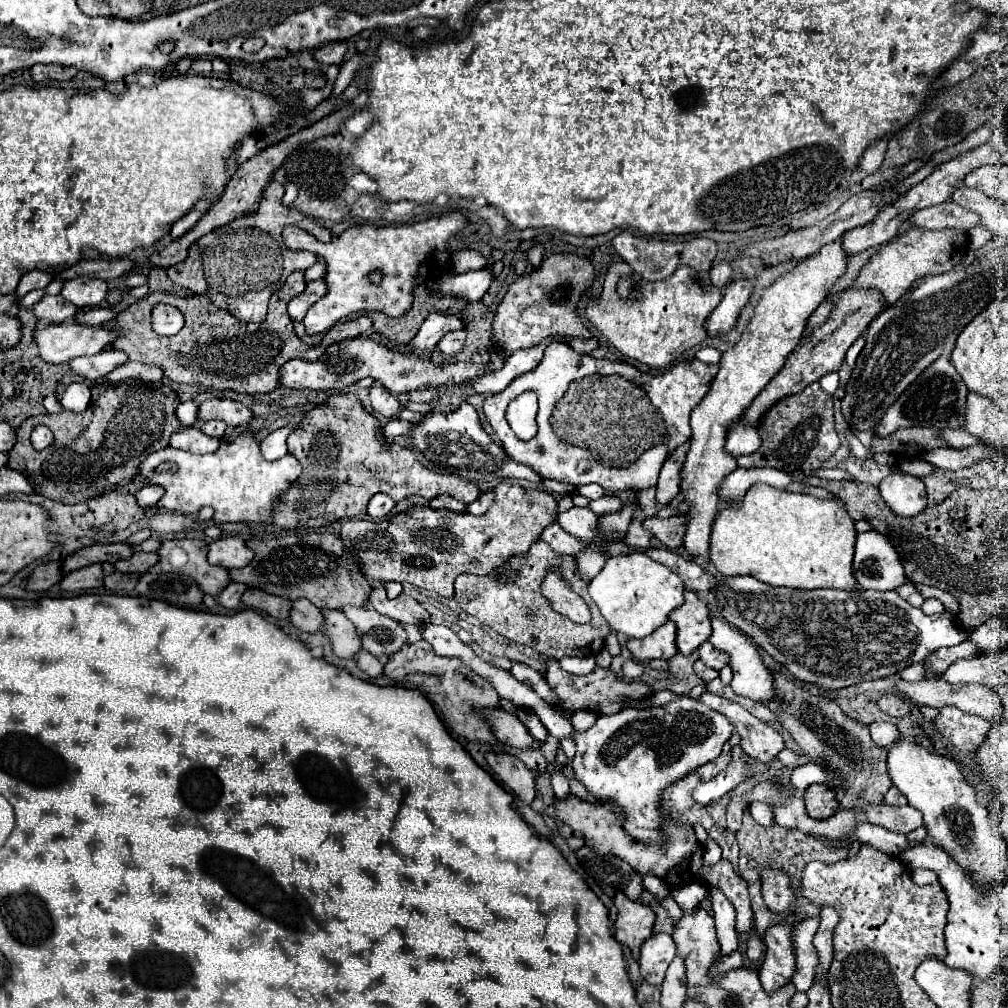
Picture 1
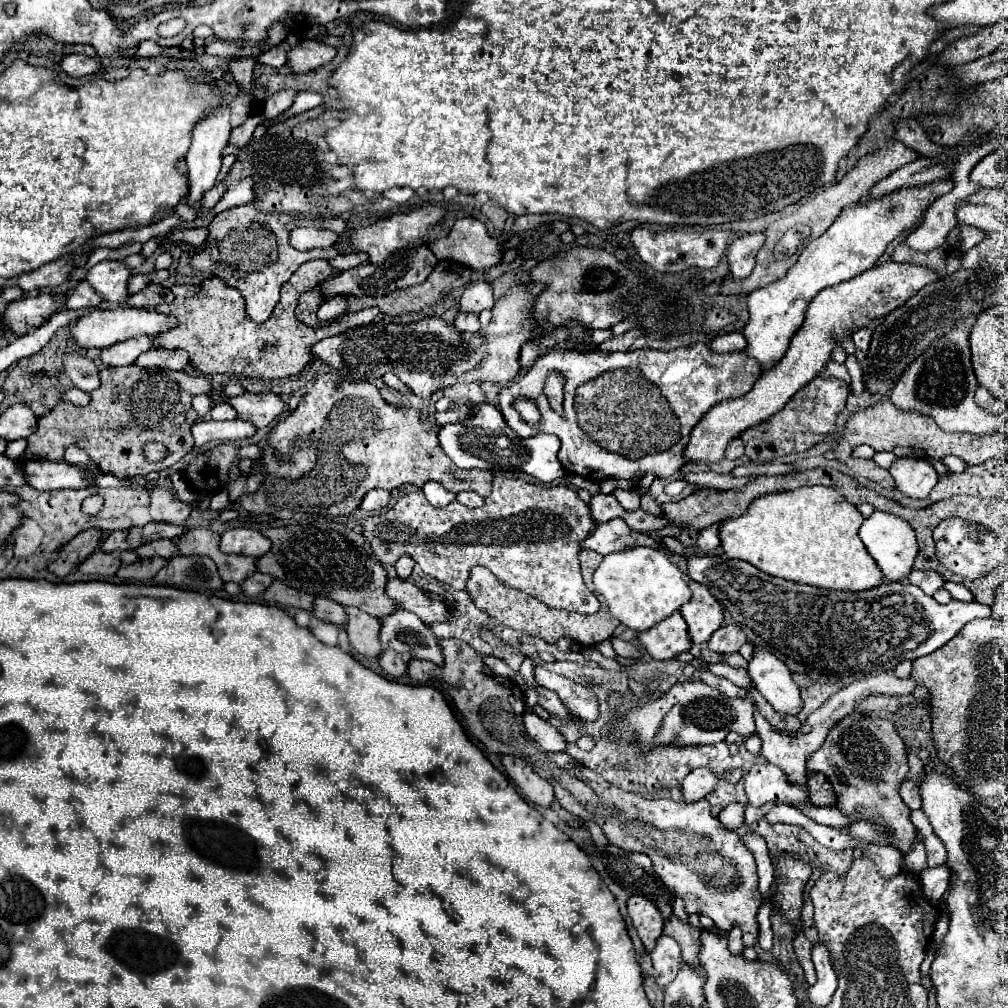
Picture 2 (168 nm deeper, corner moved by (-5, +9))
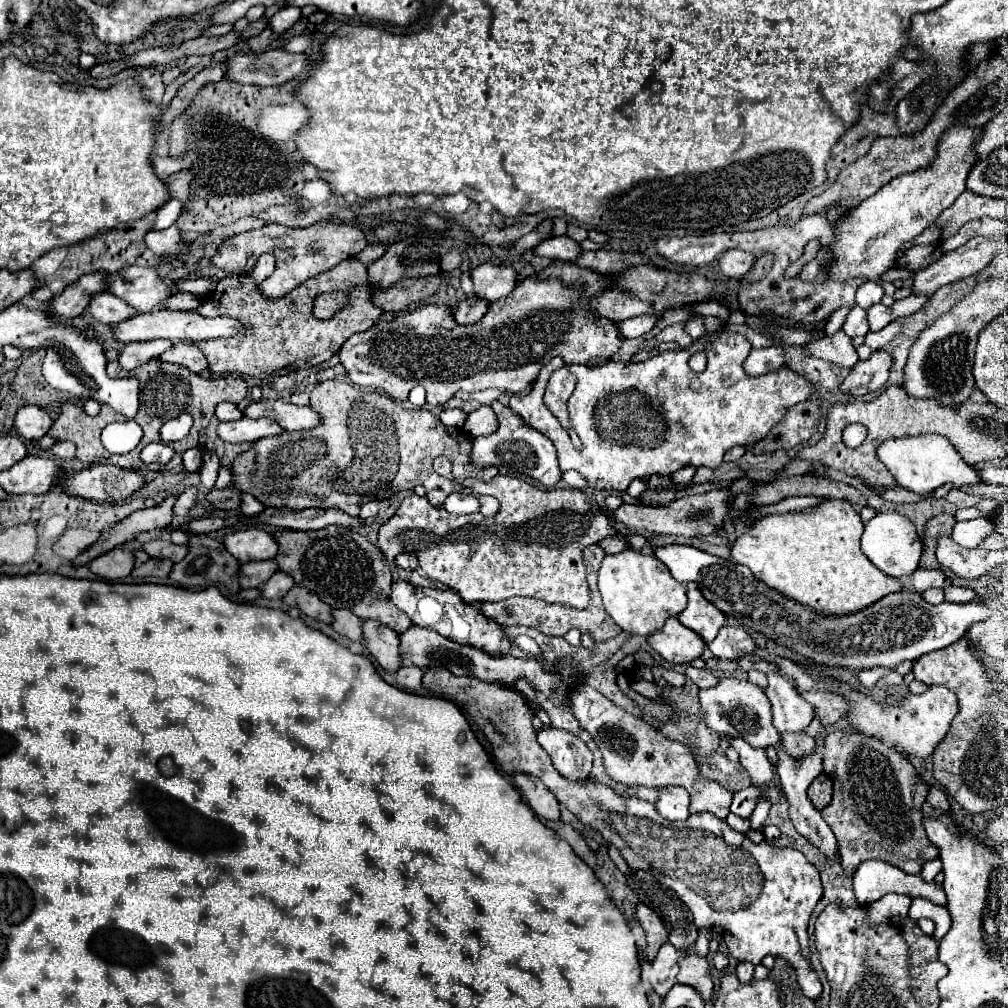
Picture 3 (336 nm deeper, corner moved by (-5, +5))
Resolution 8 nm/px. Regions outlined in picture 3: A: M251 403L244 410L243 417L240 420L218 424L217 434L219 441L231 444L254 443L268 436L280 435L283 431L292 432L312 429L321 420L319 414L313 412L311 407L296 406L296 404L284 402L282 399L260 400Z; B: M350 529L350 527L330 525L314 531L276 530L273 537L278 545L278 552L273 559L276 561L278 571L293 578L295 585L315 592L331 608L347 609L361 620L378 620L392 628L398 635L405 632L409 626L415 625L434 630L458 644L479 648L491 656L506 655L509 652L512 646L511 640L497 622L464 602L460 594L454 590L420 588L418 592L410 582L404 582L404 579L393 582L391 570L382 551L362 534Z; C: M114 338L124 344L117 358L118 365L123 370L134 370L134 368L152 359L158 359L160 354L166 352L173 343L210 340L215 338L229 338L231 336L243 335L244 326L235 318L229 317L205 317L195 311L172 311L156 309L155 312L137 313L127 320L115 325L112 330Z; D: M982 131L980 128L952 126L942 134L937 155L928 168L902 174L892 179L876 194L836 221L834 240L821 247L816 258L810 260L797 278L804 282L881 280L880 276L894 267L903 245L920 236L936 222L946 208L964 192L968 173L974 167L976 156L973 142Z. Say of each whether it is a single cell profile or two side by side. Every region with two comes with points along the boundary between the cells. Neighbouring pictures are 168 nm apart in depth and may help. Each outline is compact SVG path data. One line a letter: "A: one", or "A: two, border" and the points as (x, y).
A: two, border (243, 415), (245, 414), (252, 418), (268, 417), (273, 419), (283, 430)
B: two, border (393, 582), (390, 585), (389, 599), (407, 616), (412, 624)
C: two, border (173, 342), (166, 338), (155, 338), (145, 341), (130, 341), (125, 345)
D: one

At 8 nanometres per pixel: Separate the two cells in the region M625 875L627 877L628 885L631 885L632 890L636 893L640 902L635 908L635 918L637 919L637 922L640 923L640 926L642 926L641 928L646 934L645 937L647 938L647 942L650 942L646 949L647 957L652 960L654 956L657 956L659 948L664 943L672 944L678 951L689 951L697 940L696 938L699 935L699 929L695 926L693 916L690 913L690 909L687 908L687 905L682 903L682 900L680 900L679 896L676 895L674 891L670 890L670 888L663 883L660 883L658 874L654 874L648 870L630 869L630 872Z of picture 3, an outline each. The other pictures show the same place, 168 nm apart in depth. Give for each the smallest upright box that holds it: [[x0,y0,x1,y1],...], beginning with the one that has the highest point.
[[625,869,699,951],[635,903,669,960]]

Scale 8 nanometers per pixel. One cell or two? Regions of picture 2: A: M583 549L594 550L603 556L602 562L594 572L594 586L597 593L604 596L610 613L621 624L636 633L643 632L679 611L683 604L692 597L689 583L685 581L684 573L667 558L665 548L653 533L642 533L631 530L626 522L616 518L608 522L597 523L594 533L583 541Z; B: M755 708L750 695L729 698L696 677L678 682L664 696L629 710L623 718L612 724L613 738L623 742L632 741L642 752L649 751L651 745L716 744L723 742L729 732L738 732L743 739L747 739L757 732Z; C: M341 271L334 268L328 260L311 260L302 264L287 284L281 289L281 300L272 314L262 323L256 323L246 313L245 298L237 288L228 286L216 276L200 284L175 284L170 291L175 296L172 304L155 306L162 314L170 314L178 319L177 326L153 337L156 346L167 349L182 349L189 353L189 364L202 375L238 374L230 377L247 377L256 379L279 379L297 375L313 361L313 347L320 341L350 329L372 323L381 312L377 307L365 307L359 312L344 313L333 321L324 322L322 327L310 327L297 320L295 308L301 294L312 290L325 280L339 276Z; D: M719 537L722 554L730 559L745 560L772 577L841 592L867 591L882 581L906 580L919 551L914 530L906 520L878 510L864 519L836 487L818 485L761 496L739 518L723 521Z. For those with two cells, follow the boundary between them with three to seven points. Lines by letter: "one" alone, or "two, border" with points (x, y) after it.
A: two, border (665, 551), (647, 545), (634, 545), (608, 553), (603, 557)
B: one
C: one
D: two, border (865, 519), (859, 526), (858, 535), (867, 552), (883, 573), (885, 580)

